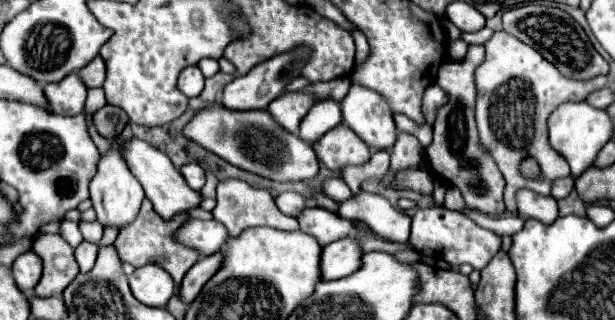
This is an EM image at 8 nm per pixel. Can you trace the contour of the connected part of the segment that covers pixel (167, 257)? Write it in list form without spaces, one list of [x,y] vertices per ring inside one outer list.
[[[144,200],[142,206],[140,206],[140,212],[136,216],[136,220],[132,224],[128,224],[128,226],[122,226],[114,242],[120,260],[132,264],[134,268],[140,268],[144,264],[158,264],[158,266],[162,266],[172,276],[172,280],[176,282],[176,286],[180,286],[184,274],[200,258],[200,254],[196,254],[196,250],[188,250],[186,246],[180,246],[178,242],[172,242],[174,230],[180,228],[186,218],[188,218],[186,214],[180,214],[180,218],[174,218],[172,222],[164,222],[154,212],[152,204],[148,200]]]

